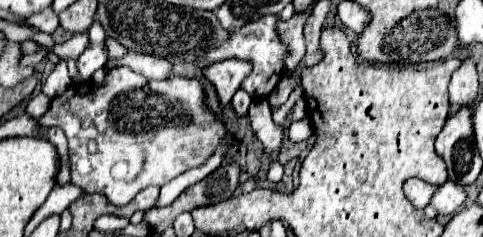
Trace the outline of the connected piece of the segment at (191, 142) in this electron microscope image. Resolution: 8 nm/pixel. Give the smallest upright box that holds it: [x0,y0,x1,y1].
[38,68,238,206]

